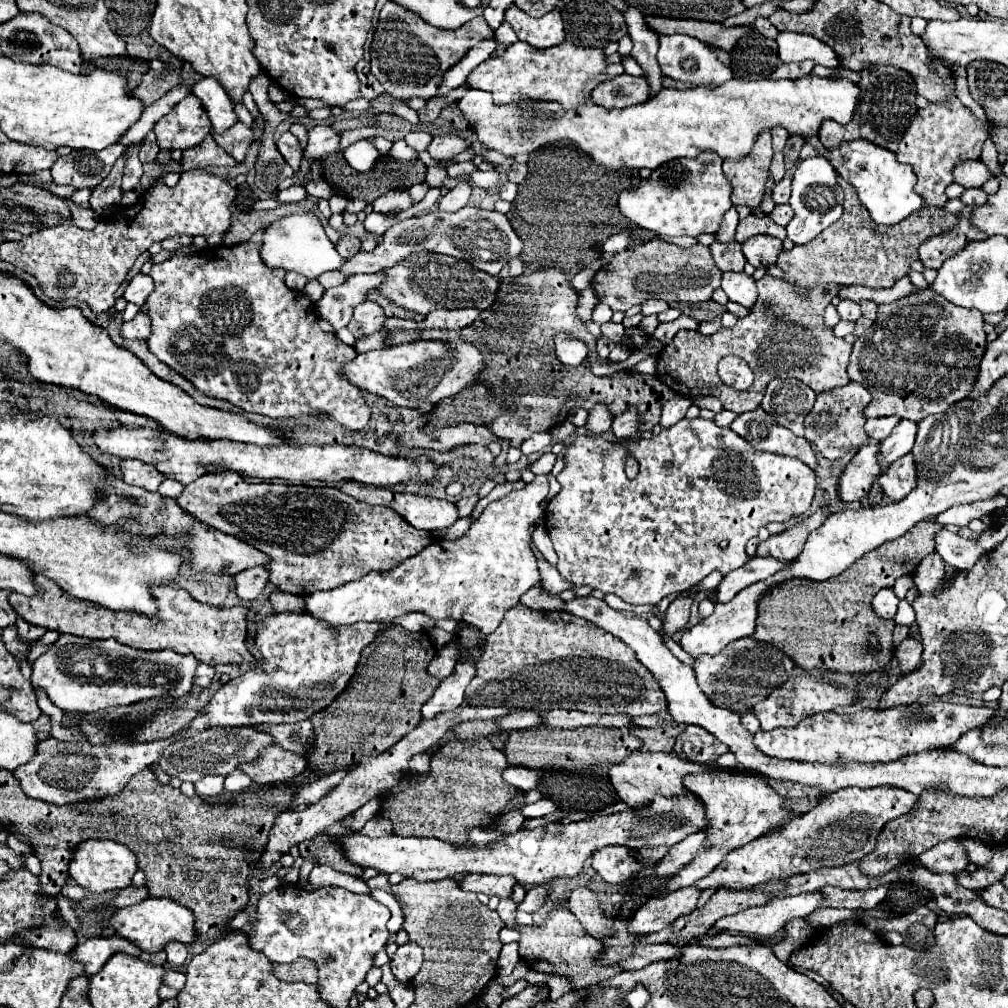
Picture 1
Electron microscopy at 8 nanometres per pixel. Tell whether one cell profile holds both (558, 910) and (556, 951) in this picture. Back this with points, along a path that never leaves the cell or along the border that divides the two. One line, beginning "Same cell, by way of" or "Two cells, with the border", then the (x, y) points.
Same cell, by way of (554, 945)

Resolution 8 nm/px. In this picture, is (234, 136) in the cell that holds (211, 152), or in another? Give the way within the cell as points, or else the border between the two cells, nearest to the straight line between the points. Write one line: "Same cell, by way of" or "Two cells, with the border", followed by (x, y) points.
Two cells, with the border (211, 134), (215, 138), (215, 141), (221, 147), (223, 147), (223, 149), (227, 151), (227, 153), (231, 155), (232, 158), (235, 158), (240, 163)

